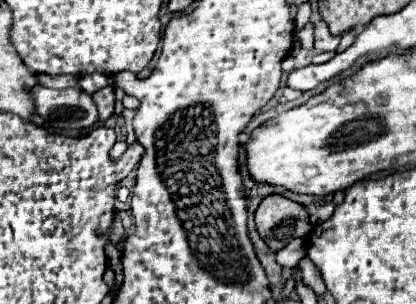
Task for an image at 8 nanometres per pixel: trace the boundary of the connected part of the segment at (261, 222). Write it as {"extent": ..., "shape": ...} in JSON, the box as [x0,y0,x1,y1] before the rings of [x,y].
{"extent":[256,194,308,252],"shape":[[[270,194],[256,210],[256,228],[268,248],[278,252],[290,240],[308,234],[308,208],[280,194]]]}

